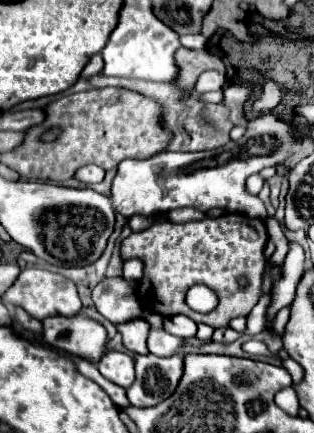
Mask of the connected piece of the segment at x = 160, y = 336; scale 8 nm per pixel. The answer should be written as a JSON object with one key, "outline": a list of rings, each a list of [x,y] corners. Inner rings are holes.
{"outline":[[[151,312],[147,316],[147,322],[151,324],[151,334],[149,334],[149,340],[147,340],[147,348],[155,356],[173,356],[173,352],[183,350],[183,346],[197,346],[199,348],[199,346],[211,342],[211,340],[199,340],[197,336],[193,336],[191,340],[183,340],[179,336],[167,334],[163,330],[163,316],[157,316],[155,312]]]}

